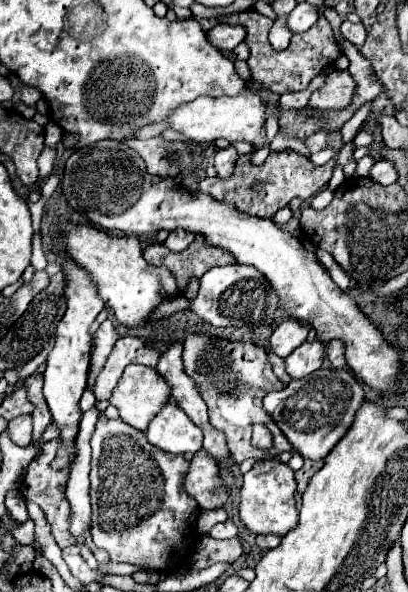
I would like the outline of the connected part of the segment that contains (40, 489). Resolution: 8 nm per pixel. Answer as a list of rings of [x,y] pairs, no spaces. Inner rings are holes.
[[[57,439],[43,443],[41,457],[37,461],[33,461],[29,465],[27,473],[25,473],[25,479],[23,479],[23,485],[21,485],[21,493],[23,493],[23,497],[27,501],[33,501],[33,503],[37,503],[43,509],[49,525],[53,527],[53,537],[55,537],[57,545],[63,549],[63,547],[73,545],[73,539],[71,539],[71,535],[67,531],[67,527],[69,527],[69,515],[71,515],[71,507],[69,507],[67,497],[65,497],[65,487],[67,487],[69,471],[67,469],[65,471],[53,471],[51,469],[51,461],[53,461],[53,457],[57,453],[57,445],[59,445]]]

